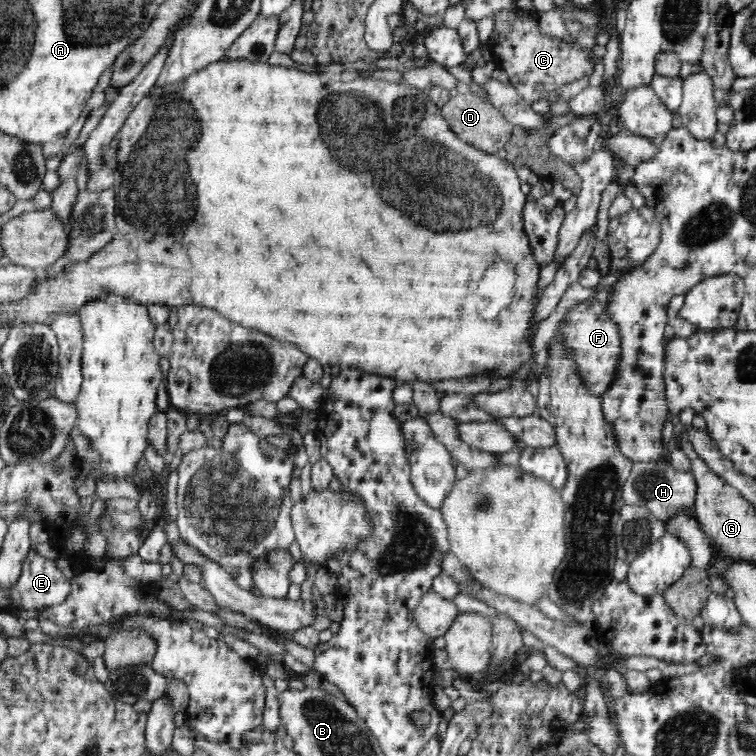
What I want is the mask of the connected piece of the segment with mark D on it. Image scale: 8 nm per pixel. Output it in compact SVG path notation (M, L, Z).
M468 92L468 94L458 93L451 96L449 100L442 106L442 116L446 119L448 126L458 138L462 138L464 142L468 142L474 148L482 148L484 152L494 154L496 150L500 150L504 144L510 140L514 125L506 120L506 117L488 99L482 98Z

